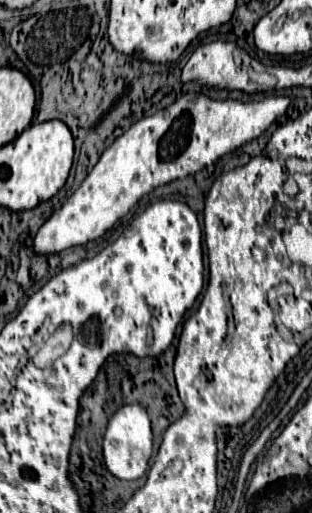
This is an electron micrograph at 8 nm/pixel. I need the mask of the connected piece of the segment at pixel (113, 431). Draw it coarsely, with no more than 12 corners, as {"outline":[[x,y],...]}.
{"outline":[[140,403],[122,405],[104,433],[106,467],[138,479],[152,455]]}

